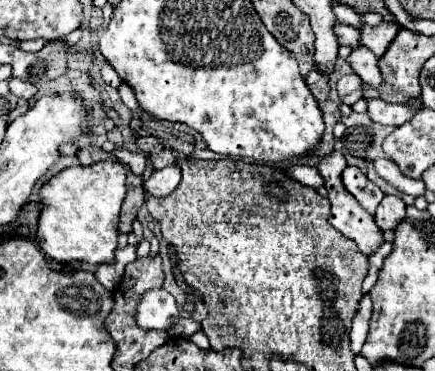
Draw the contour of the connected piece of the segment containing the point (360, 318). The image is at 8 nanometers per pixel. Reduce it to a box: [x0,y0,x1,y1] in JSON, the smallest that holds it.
[351,295,371,355]

